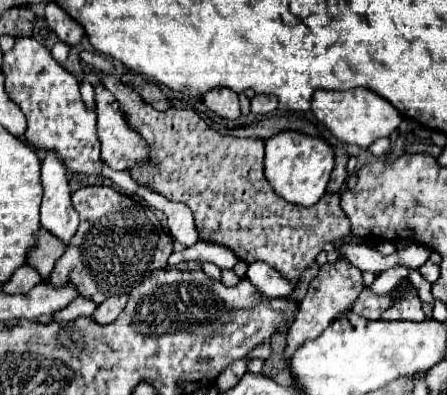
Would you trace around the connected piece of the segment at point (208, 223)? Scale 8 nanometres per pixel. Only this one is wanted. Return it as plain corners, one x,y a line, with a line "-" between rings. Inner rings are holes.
100,74
100,82
118,98
128,124
138,130
144,140
152,148
152,158
158,166
148,168
134,168
130,170
132,178
138,186
146,186
168,200
186,204
192,214
194,222
200,234
200,240
204,242
216,242
226,248
230,248
240,260
252,264
256,260
264,260
266,264
274,266
278,272
282,272
290,280
298,280
302,272
314,264
316,254
322,250
326,242
346,242
350,238
350,224
340,208
340,196
338,194
324,194
314,206
294,206
288,204
284,198
280,198
272,186
268,186
264,174
262,174
262,158
264,158
264,142
258,138
234,138
234,136
222,136
208,128
208,124
194,112
194,110
176,110
170,108
166,112
154,110
150,104
146,104
132,88
122,84
122,80
114,74

